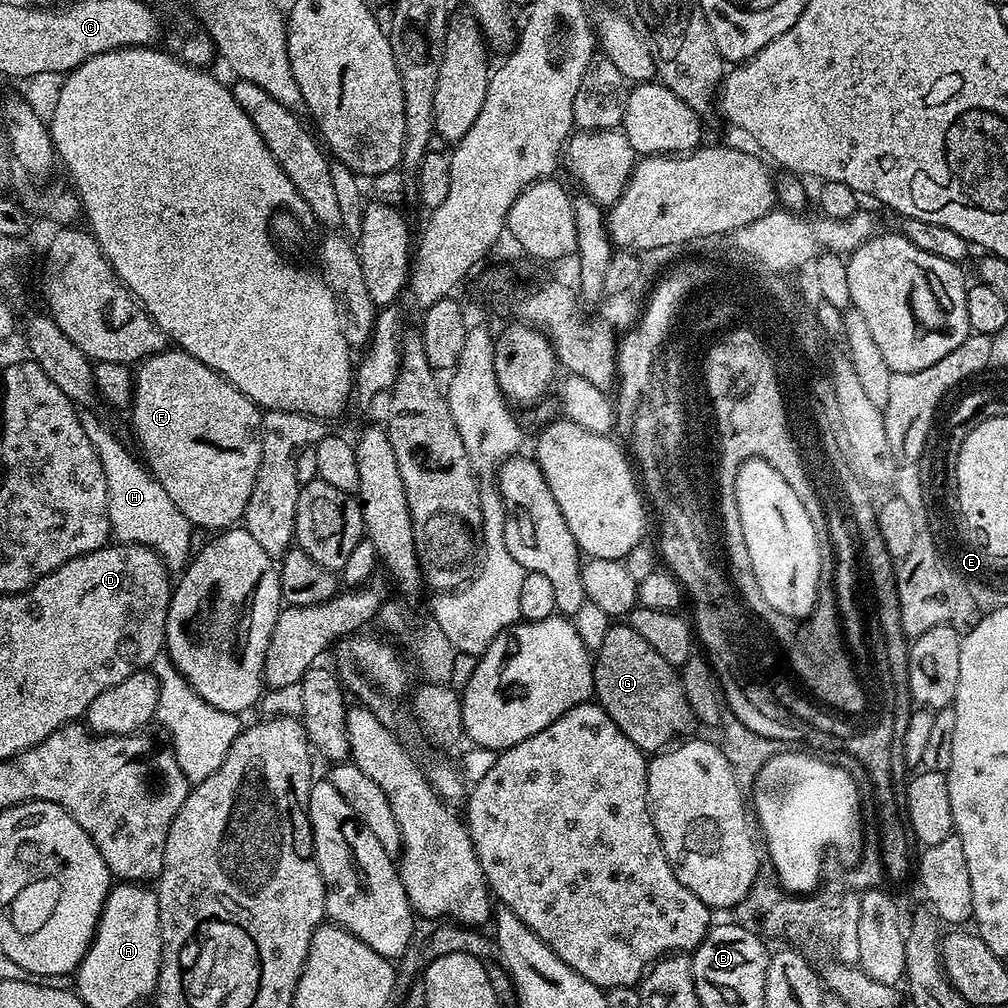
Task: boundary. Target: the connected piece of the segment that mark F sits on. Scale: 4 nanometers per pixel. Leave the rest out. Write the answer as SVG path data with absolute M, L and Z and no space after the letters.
M165 350L139 361L134 372L131 408L132 428L144 451L143 459L161 489L170 494L174 506L182 510L186 519L200 530L227 530L239 525L244 518L246 502L250 502L250 494L258 478L258 466L262 462L264 417L256 403L226 377L198 362L198 358L188 352Z

